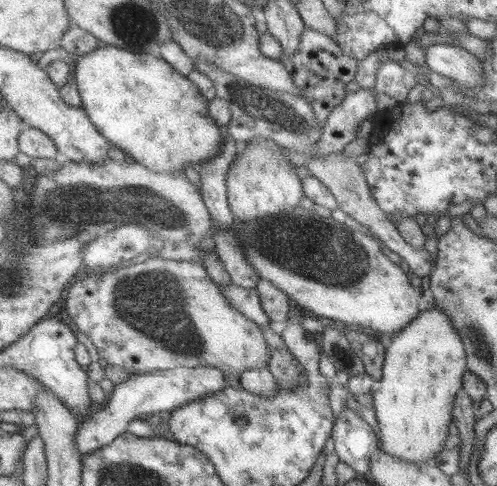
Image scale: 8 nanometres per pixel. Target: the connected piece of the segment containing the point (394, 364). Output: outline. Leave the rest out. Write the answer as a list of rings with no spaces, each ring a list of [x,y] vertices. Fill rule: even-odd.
[[[435,305],[424,308],[413,323],[390,339],[387,347],[385,376],[373,392],[381,450],[407,462],[433,462],[440,452],[445,451],[443,447],[450,435],[449,426],[454,422],[455,401],[459,390],[464,388],[465,374],[470,370],[464,341],[446,312]]]

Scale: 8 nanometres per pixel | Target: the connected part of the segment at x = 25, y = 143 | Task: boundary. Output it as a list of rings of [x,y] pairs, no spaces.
[[[26,126],[19,138],[21,152],[33,158],[55,158],[65,163],[66,158],[57,143],[47,133],[37,127]]]

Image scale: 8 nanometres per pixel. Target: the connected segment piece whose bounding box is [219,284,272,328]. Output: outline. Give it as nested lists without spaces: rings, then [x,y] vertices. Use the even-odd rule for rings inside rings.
[[[237,284],[219,285],[219,287],[221,287],[222,294],[226,296],[229,303],[252,322],[258,323],[261,328],[272,325],[272,320],[264,310],[262,299],[256,288],[245,288]]]

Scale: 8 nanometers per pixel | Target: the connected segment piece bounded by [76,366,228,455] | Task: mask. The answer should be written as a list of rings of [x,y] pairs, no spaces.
[[[201,366],[195,368],[181,367],[173,370],[153,372],[141,376],[130,376],[118,384],[108,396],[104,408],[91,414],[79,425],[76,444],[81,455],[90,454],[112,444],[121,433],[130,430],[132,420],[141,414],[172,413],[184,404],[191,403],[211,393],[219,392],[228,386],[225,374],[217,368]]]

